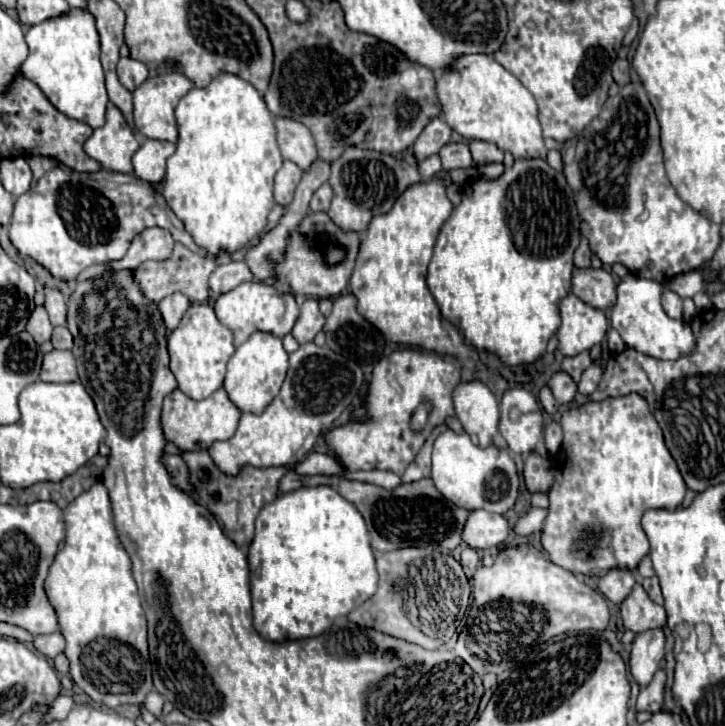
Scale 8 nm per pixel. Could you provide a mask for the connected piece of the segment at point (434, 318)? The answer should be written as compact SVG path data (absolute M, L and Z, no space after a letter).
M440 180L412 184L412 188L396 200L392 212L374 216L368 230L362 234L350 290L358 300L358 312L390 342L454 356L462 368L462 382L472 382L480 372L486 372L486 364L480 360L480 352L464 340L462 332L440 314L436 300L426 286L426 268L440 226L450 212L452 204L446 198Z

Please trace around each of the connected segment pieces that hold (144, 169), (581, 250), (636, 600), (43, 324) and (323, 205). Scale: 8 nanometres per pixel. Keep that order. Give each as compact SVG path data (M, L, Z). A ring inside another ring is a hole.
M144 140L132 158L134 174L150 184L162 182L166 176L166 160L174 154L176 144L160 140Z
M582 238L580 246L578 246L576 254L574 254L574 266L580 268L580 270L586 270L586 268L590 268L590 258L592 258L592 254L590 254L588 242L586 242L586 238Z
M640 584L632 588L630 596L620 604L620 610L622 610L624 628L632 630L634 634L666 626L664 606L654 604Z
M36 306L36 310L32 312L32 316L26 324L26 332L36 340L36 344L42 344L42 342L50 340L52 324L48 320L48 312L46 312L44 306Z
M322 184L314 196L312 196L312 202L310 202L310 210L312 212L326 212L330 208L330 200L332 200L334 192L330 188L330 184Z

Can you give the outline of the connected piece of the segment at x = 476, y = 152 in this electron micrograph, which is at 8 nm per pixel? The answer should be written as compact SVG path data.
M472 140L470 142L470 152L472 152L472 160L476 162L478 168L492 164L492 162L500 162L504 158L504 154L490 142L482 142L482 140Z

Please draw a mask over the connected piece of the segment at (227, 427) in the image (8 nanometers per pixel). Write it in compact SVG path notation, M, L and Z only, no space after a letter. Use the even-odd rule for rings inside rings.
M220 388L212 396L196 402L184 396L180 390L174 390L164 398L162 408L162 428L168 442L176 444L180 450L206 450L218 440L228 440L236 432L240 420L240 410L230 402L226 392Z

